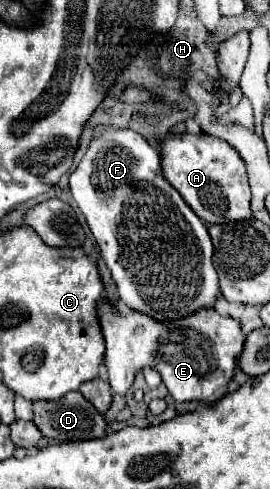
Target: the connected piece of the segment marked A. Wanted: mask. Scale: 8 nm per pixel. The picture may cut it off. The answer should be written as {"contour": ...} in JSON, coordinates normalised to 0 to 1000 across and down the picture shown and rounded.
{"contour":[[[670,276],[604,284],[596,346],[619,370],[685,403],[685,415],[759,452],[759,460],[826,460],[930,452],[922,374],[900,325],[826,284],[767,276]]]}

